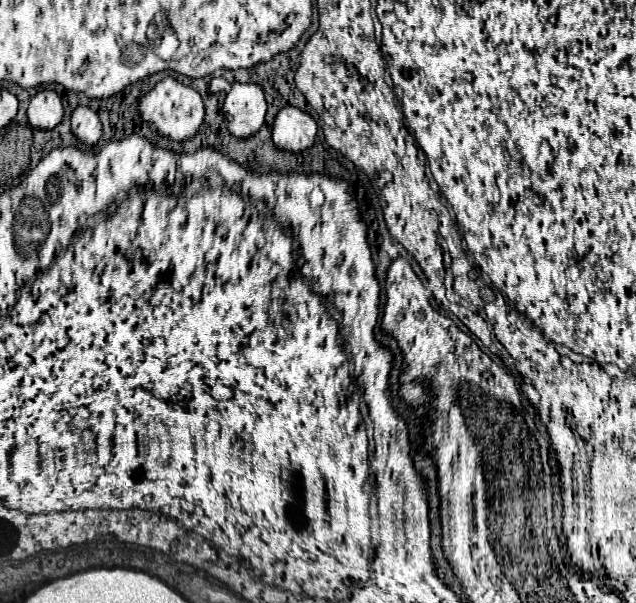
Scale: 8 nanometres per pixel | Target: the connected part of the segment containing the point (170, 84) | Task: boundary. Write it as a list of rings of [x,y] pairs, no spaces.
[[[165,77],[147,95],[143,95],[143,99],[139,103],[139,111],[141,111],[141,117],[145,121],[153,123],[161,135],[165,135],[173,141],[191,139],[199,131],[199,127],[203,123],[203,117],[205,117],[201,95],[195,89],[179,83],[173,77]]]

